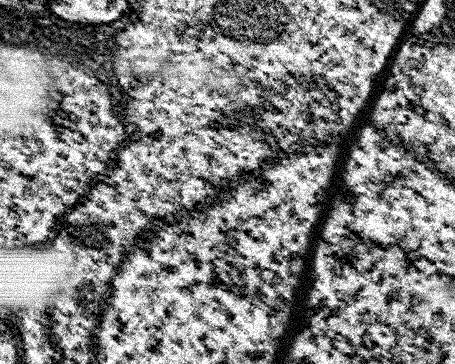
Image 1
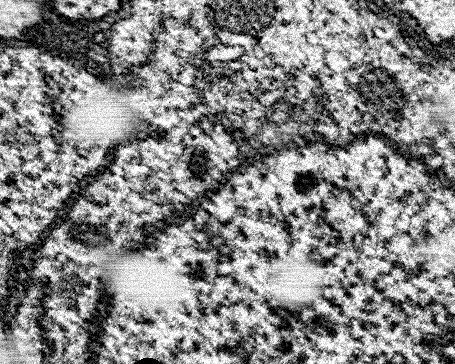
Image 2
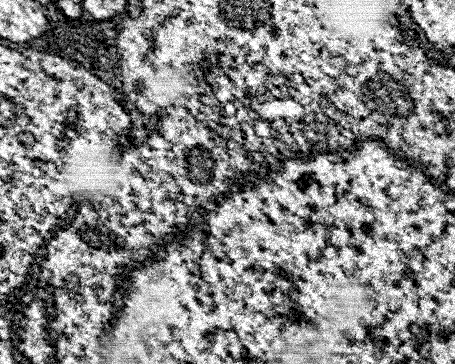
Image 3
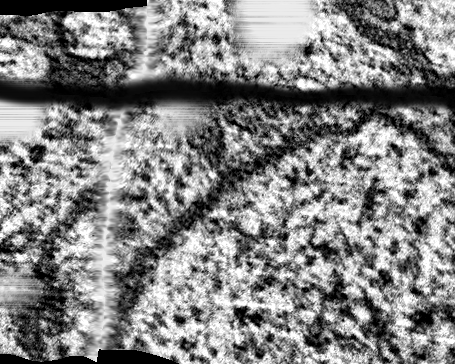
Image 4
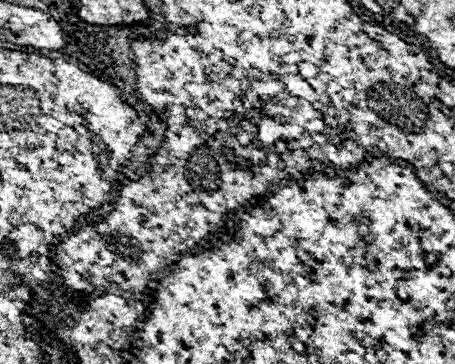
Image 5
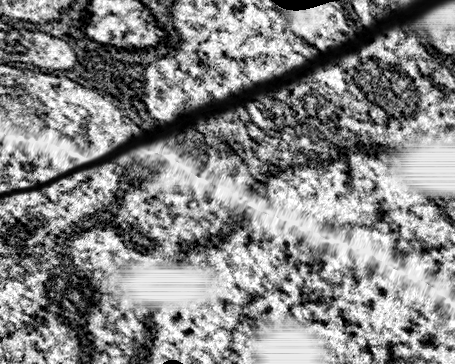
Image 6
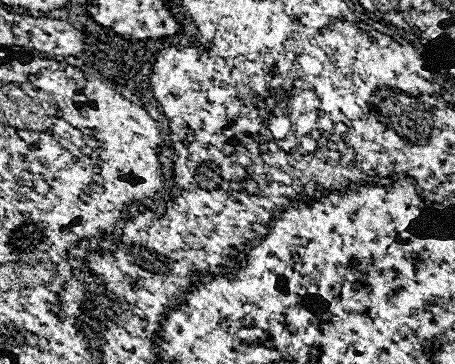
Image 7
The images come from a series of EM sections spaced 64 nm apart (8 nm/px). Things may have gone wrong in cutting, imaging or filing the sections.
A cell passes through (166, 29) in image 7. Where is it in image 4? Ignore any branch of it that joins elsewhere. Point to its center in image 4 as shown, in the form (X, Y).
(99, 32)

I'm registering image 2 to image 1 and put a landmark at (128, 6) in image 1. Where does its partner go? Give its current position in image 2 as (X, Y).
(113, 0)

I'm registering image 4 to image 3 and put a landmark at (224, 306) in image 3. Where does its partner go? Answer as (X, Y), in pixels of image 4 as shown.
(225, 285)

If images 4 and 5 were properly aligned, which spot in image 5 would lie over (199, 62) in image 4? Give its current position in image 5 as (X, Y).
(201, 42)

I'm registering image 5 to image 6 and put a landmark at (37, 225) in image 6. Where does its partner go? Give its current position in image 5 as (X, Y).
(34, 232)

